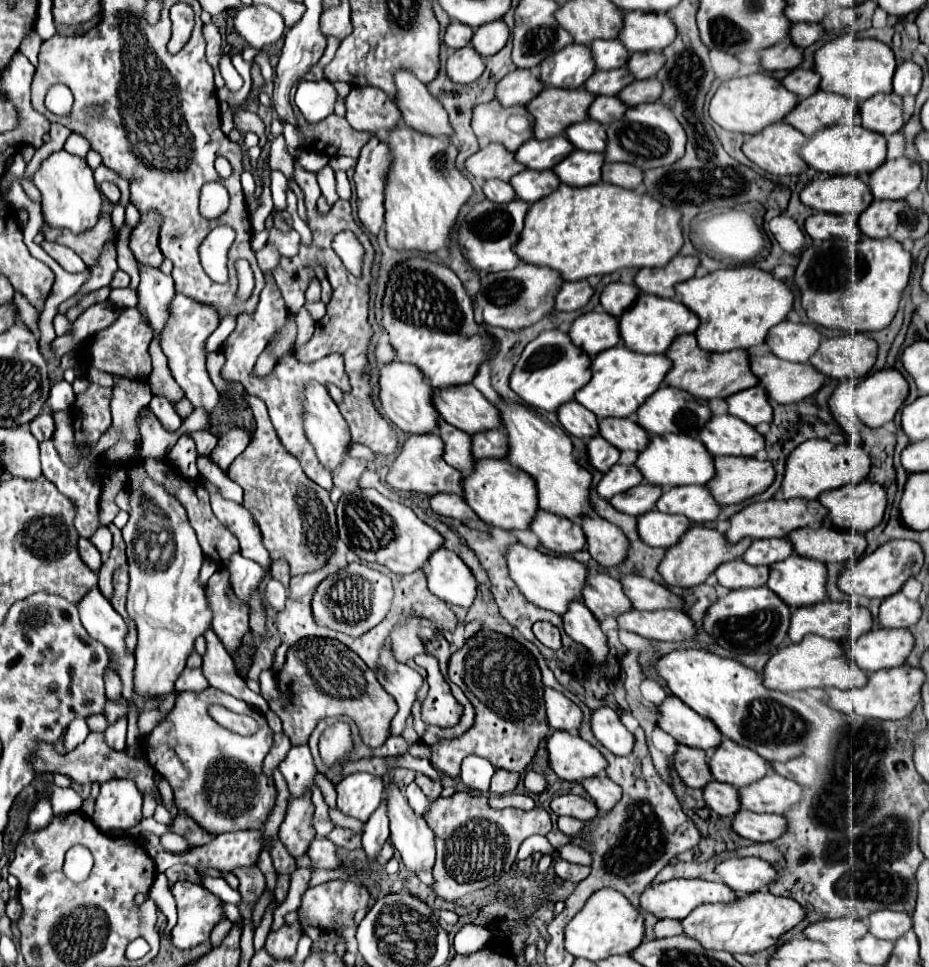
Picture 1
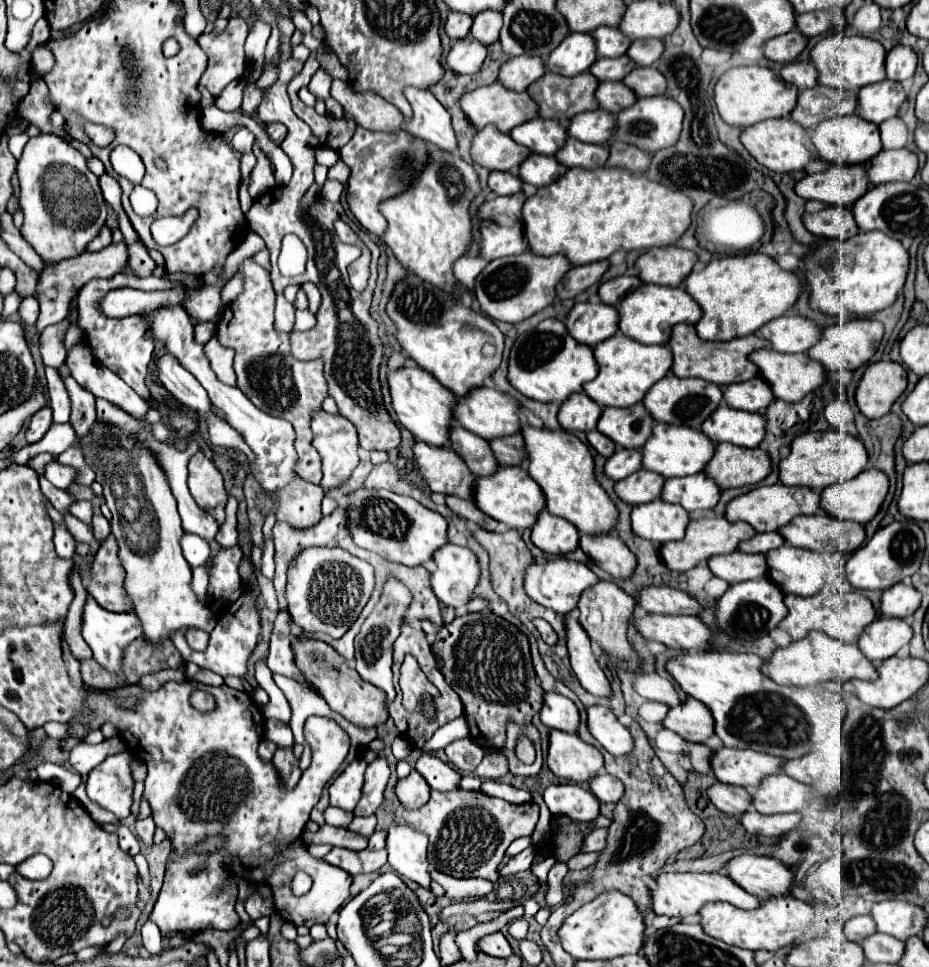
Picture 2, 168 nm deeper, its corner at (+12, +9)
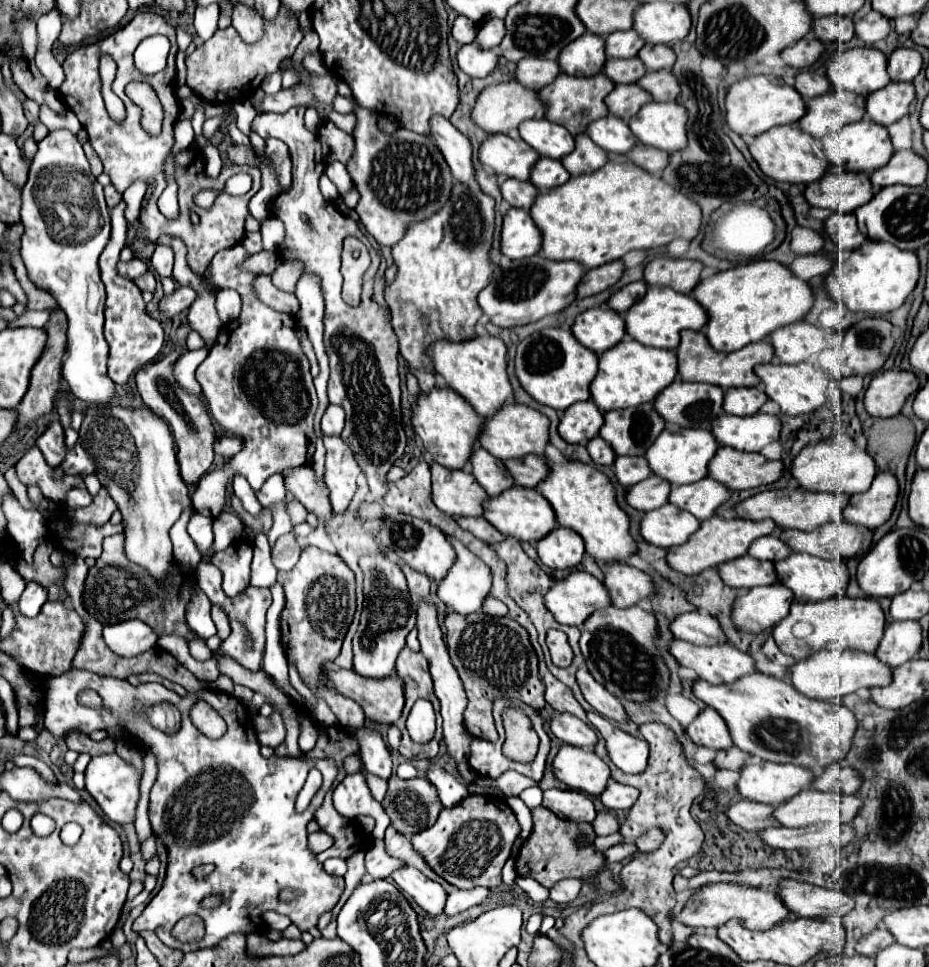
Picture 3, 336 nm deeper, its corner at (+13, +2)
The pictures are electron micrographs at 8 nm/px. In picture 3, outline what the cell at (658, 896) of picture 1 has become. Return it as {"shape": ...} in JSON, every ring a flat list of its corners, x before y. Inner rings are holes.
{"shape":[[718,882,718,884,706,884,700,890,696,890,692,896,692,902,688,902,678,914,672,914,672,916,674,916,674,920,678,920,690,928,700,928,700,926,718,928,718,926,726,924,730,918,738,918,750,930,768,930,774,924,788,920,790,912,784,908,784,904,780,902,778,894,774,894,774,890,746,888,740,884]]}

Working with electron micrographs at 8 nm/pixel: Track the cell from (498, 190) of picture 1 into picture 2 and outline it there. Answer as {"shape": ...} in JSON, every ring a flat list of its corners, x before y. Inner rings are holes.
{"shape":[[493,171,489,177,489,187,493,189,495,195,515,195,515,193,521,193,523,181,515,173]]}

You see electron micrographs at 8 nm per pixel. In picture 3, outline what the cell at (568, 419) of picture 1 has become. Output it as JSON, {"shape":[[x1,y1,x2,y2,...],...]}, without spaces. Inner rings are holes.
{"shape":[[592,400,576,402,568,410,564,410,558,424,558,434,568,444,586,444,596,436,602,424,604,424,604,416,594,406]]}

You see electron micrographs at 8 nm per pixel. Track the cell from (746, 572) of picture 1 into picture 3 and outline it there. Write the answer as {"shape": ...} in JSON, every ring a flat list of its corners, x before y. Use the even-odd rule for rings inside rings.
{"shape":[[740,556,736,560,724,562,718,566,722,582,730,588,754,588,778,582,772,562,762,562,752,556]]}

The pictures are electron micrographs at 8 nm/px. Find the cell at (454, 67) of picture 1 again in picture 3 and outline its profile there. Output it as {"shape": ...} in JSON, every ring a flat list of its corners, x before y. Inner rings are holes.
{"shape":[[474,42,474,44,462,46,456,54,456,60,458,60,460,70,464,74,468,74,470,78,486,78,488,72,492,72,496,68,498,54,494,50,482,50]]}

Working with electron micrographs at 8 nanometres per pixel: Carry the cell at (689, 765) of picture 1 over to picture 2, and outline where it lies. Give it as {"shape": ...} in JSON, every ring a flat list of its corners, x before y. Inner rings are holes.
{"shape":[[691,745,691,751,689,751,689,759,691,759,691,765,693,765,693,771,697,773,709,773,711,769,711,757,713,757,713,749,709,749,707,745]]}

